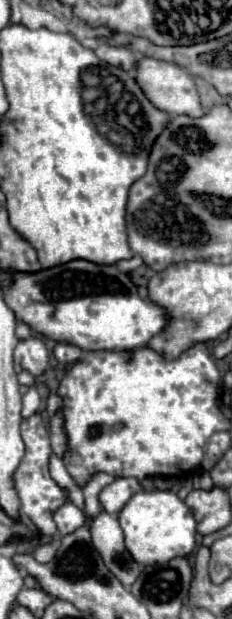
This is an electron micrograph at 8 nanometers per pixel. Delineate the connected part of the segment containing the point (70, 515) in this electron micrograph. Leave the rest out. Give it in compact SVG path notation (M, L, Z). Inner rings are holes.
M64 503L64 507L56 509L54 523L56 523L60 535L68 535L84 525L84 513L78 507L74 507L72 503Z

